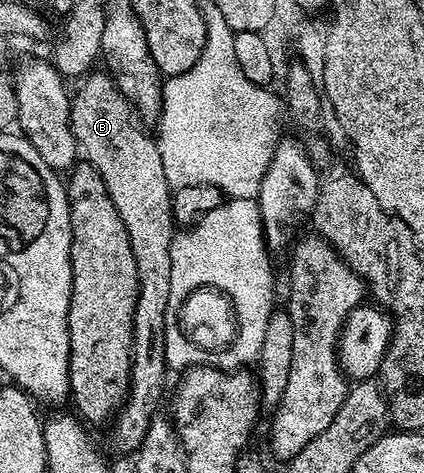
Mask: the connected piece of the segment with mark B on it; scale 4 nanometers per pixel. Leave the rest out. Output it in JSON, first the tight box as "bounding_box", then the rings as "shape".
{"bounding_box":[71,72,177,456],"shape":[[[106,72],[95,73],[88,73],[78,83],[79,91],[74,91],[71,100],[71,131],[78,153],[87,157],[84,158],[86,165],[92,166],[101,180],[105,180],[105,188],[109,188],[109,196],[117,208],[117,216],[121,216],[121,224],[125,224],[125,232],[129,232],[129,244],[133,244],[133,260],[137,260],[139,295],[133,312],[131,376],[125,401],[114,415],[115,427],[111,430],[112,444],[121,453],[131,456],[138,450],[141,440],[145,440],[145,432],[152,418],[156,417],[158,410],[155,409],[163,394],[163,381],[169,375],[165,356],[165,312],[169,308],[169,276],[173,272],[171,245],[177,233],[177,223],[171,211],[173,187],[165,180],[165,164],[161,164],[158,141],[143,131],[146,129],[141,125],[135,109],[129,104],[129,100],[125,100],[111,75]]]}

